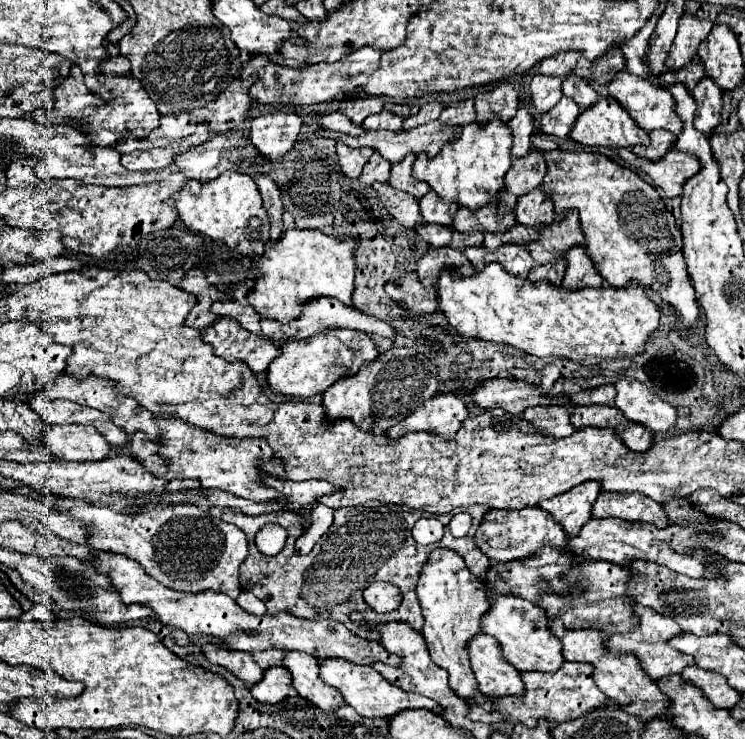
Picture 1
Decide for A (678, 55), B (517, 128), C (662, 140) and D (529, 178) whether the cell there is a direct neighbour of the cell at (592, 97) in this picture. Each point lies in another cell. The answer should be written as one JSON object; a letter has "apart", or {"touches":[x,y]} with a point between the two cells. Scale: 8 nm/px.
{"A":"apart","B":"apart","C":"apart","D":"apart"}

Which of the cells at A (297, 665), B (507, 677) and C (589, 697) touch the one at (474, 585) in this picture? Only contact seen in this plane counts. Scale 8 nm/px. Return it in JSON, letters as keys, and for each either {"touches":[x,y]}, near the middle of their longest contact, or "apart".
{"A":"apart","B":{"touches":[472,669]},"C":{"touches":[479,703]}}

